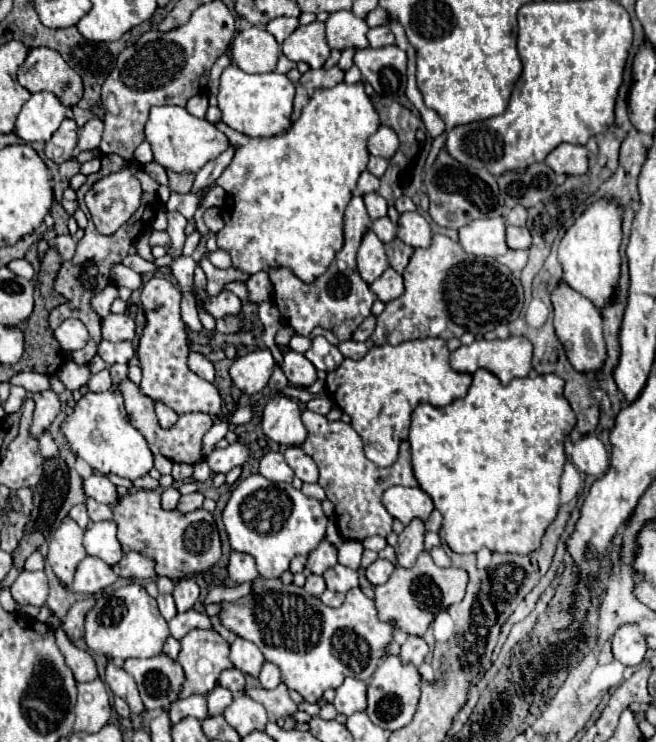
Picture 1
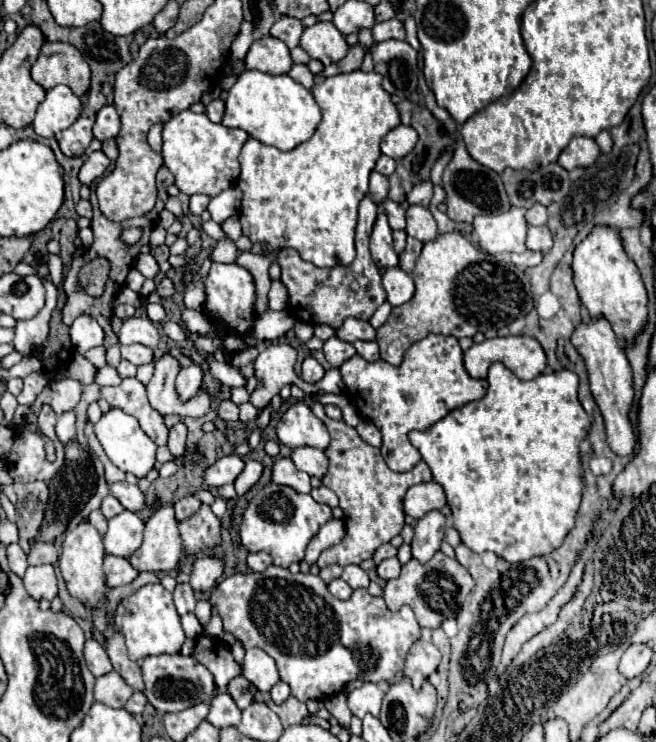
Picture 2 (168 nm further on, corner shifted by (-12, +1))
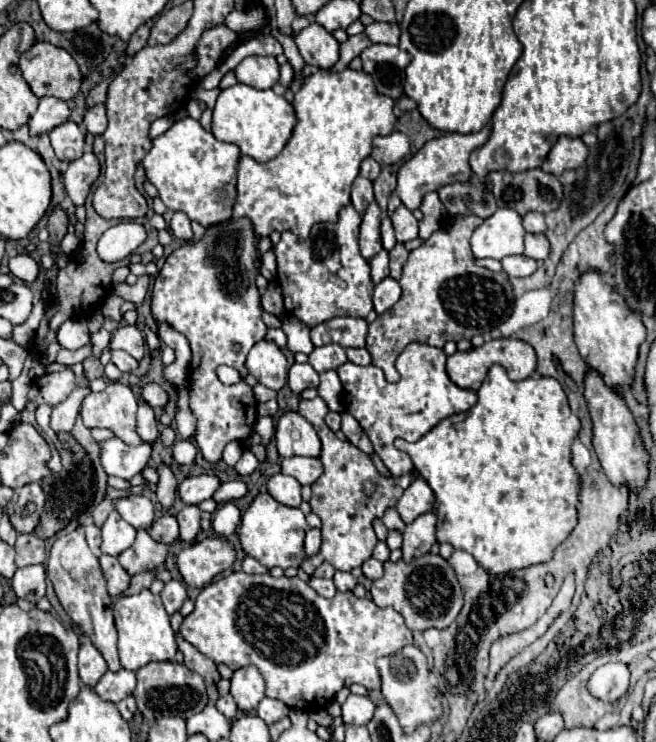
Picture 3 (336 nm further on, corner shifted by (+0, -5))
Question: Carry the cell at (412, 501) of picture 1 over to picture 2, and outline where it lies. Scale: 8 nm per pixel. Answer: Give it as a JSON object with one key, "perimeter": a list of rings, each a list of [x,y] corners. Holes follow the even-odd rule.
{"perimeter":[[[422,482],[408,488],[404,496],[404,512],[412,518],[422,518],[430,510],[442,510],[446,506],[444,488],[438,482]]]}

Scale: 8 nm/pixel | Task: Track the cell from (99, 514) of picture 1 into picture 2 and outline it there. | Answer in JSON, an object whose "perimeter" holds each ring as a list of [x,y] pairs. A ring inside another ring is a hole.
{"perimeter":[[[108,494],[108,496],[104,498],[100,510],[102,510],[102,514],[104,514],[106,518],[114,518],[116,514],[120,514],[120,512],[124,510],[124,506],[122,506],[122,504],[112,496],[112,494]]]}

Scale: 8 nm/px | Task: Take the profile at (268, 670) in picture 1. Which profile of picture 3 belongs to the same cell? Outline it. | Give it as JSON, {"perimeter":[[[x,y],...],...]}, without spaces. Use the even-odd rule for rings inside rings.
{"perimeter":[[[264,696],[256,708],[256,714],[266,722],[266,724],[274,724],[280,718],[288,716],[288,706],[276,698],[268,698]]]}

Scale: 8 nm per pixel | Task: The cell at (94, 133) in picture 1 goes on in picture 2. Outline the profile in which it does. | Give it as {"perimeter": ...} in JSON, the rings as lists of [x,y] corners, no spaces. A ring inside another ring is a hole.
{"perimeter":[[[102,106],[96,114],[96,122],[94,122],[94,138],[98,138],[100,142],[118,136],[120,132],[120,116],[116,112],[114,106]]]}

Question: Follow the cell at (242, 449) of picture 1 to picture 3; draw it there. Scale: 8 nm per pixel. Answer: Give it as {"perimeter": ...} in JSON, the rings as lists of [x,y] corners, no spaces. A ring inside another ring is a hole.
{"perimeter":[[[198,474],[182,480],[178,492],[186,504],[200,504],[202,500],[212,498],[218,486],[220,486],[220,478],[216,474]]]}

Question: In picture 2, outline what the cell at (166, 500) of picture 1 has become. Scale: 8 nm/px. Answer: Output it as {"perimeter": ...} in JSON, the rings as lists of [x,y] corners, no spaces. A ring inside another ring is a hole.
{"perimeter":[[[164,506],[146,522],[144,542],[128,560],[140,572],[170,572],[178,566],[180,556],[182,538],[174,520],[174,508]]]}

